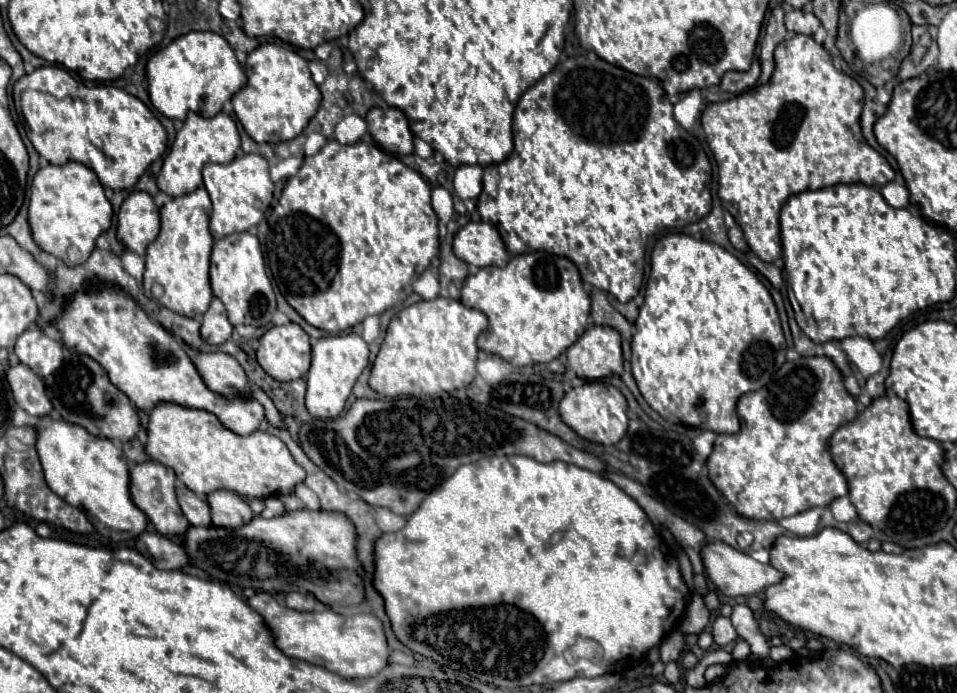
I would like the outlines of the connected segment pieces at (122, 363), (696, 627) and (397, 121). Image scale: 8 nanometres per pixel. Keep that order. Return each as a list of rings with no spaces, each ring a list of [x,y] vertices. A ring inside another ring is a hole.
[[[118,287],[76,293],[66,311],[58,317],[56,329],[62,333],[68,349],[98,361],[108,371],[110,381],[144,413],[150,413],[160,403],[204,409],[214,413],[224,427],[238,435],[250,435],[264,419],[264,409],[256,399],[228,399],[208,391],[190,357],[180,349],[172,335],[168,335],[160,323],[154,323],[144,309]]]
[[[694,595],[692,601],[686,607],[686,615],[684,615],[680,631],[684,635],[700,633],[700,631],[704,631],[708,627],[708,621],[710,621],[710,611],[706,609],[704,599],[700,595]]]
[[[372,107],[366,115],[366,121],[368,121],[370,135],[384,151],[398,157],[414,151],[414,145],[412,145],[414,135],[410,131],[406,115],[400,109]]]

